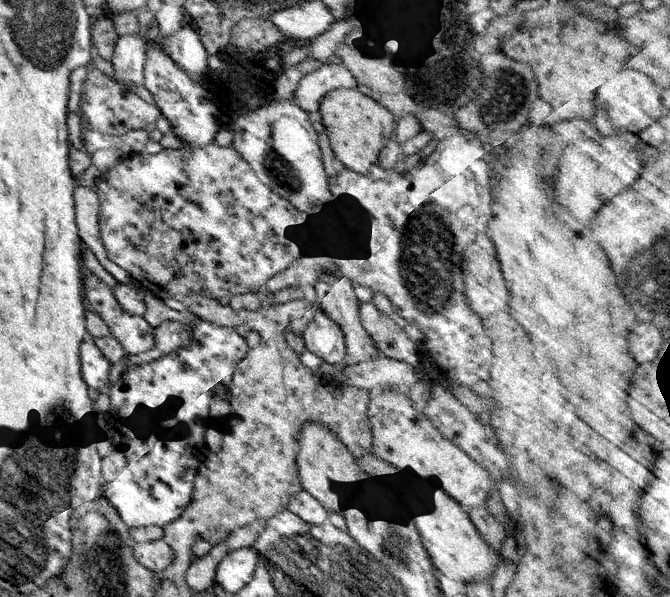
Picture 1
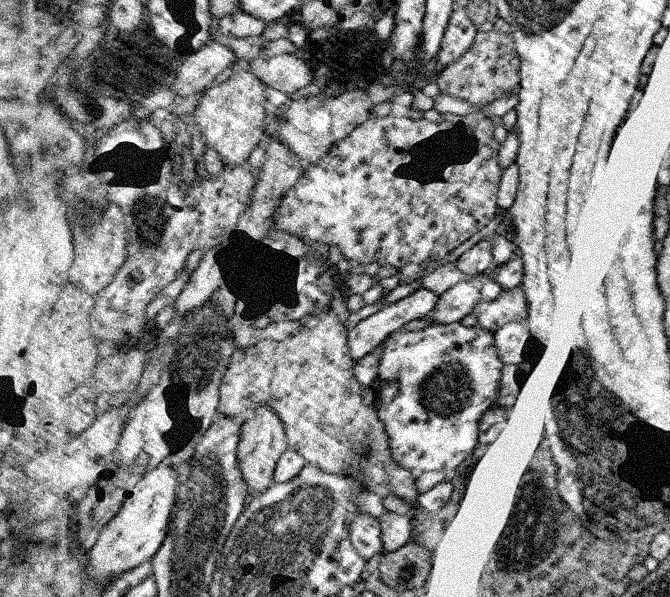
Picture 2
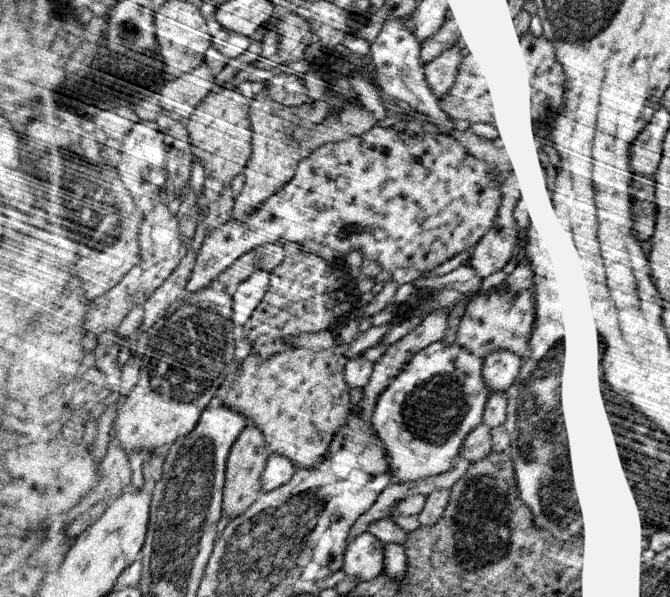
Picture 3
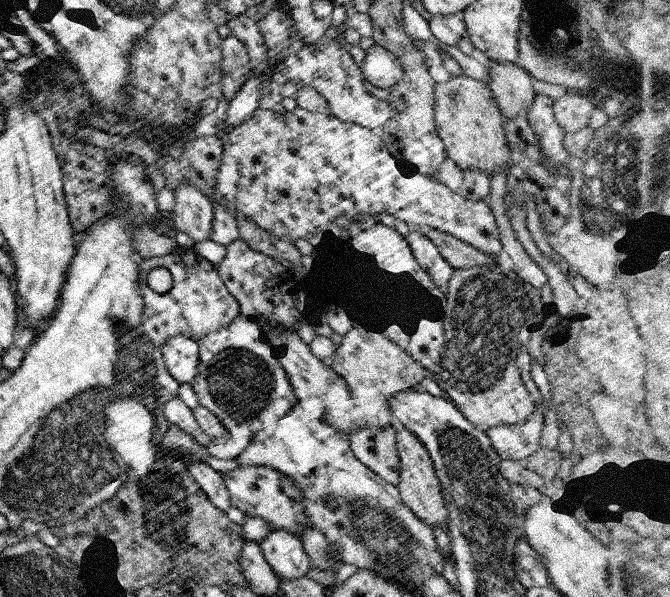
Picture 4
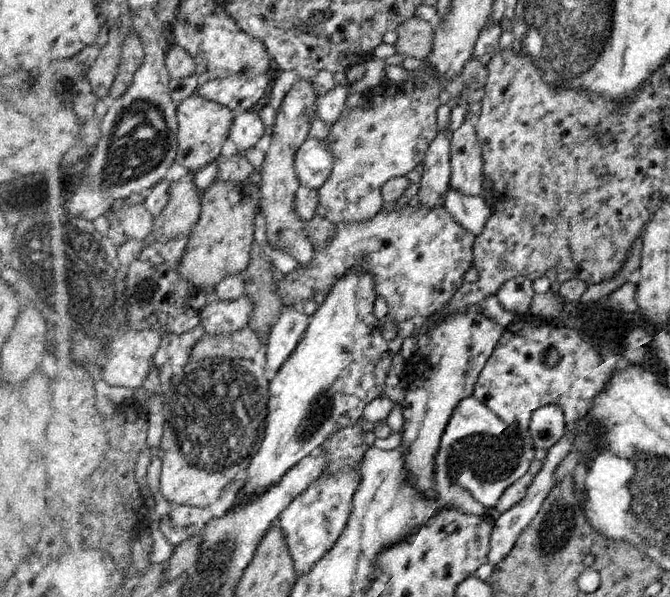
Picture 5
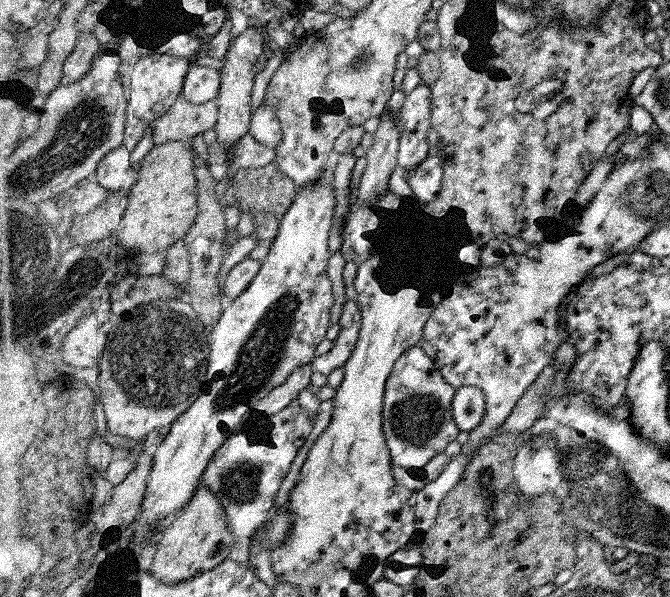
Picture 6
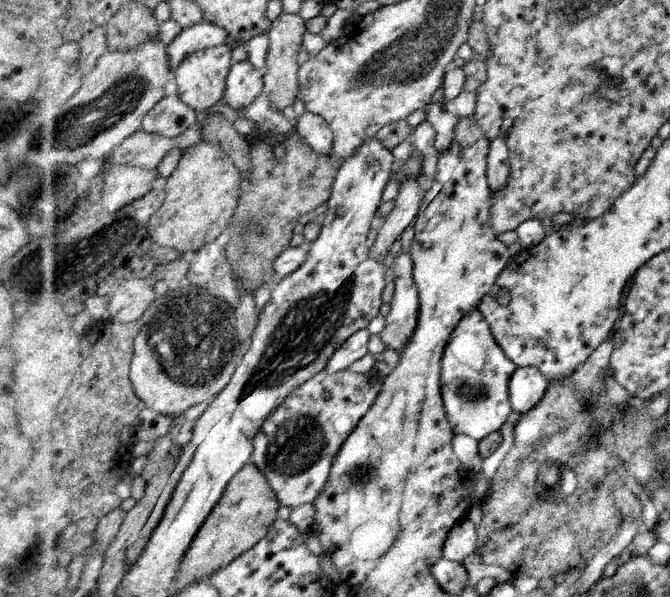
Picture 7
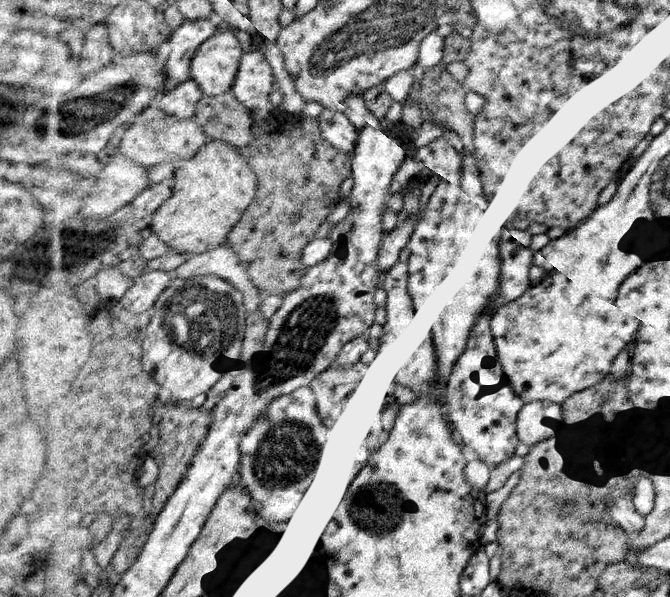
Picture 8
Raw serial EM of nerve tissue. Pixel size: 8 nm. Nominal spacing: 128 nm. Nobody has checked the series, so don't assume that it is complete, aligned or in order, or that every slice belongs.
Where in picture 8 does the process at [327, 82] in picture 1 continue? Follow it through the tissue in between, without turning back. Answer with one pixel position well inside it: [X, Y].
[339, 132]

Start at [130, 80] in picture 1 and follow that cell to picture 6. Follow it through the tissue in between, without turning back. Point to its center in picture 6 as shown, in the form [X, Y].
[415, 145]

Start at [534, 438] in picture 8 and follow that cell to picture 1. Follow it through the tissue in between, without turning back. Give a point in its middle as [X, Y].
[93, 369]

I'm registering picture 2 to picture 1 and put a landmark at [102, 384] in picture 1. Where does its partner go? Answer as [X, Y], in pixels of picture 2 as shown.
[509, 347]

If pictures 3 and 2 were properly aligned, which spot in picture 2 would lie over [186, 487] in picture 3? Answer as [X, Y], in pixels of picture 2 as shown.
[201, 485]

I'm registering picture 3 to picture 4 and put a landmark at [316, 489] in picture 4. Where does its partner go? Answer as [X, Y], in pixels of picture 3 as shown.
[335, 500]

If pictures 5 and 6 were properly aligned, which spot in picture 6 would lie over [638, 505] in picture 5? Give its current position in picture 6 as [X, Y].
[560, 481]

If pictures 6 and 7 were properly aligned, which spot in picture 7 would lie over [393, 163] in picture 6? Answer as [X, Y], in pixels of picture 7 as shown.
[435, 158]

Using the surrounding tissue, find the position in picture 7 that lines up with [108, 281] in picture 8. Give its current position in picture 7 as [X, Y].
[98, 295]

